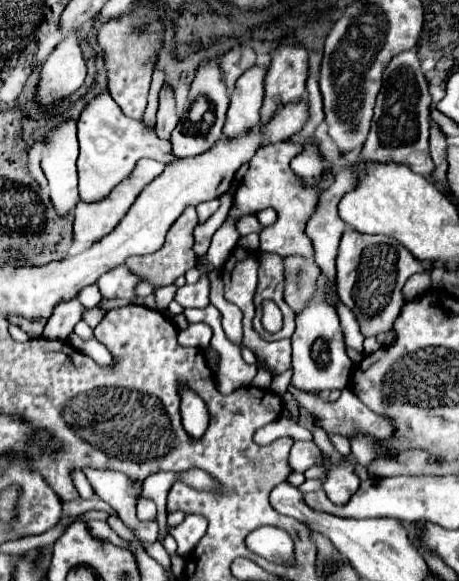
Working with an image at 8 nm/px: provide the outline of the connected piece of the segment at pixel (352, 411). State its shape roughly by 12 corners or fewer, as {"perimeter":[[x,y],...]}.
{"perimeter":[[294,385],[288,393],[326,433],[386,439],[396,427],[350,389],[330,403]]}

